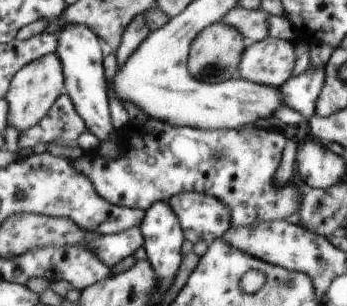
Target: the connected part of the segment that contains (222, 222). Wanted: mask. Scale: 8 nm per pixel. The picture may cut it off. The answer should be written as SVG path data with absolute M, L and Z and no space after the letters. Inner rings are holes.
M181 191L165 204L170 206L187 240L193 244L203 241L208 246L230 228L228 210L209 195Z

